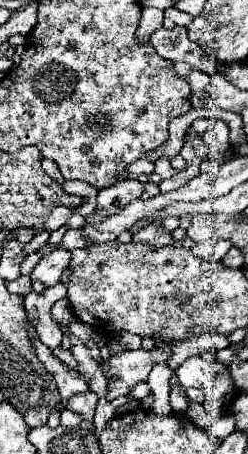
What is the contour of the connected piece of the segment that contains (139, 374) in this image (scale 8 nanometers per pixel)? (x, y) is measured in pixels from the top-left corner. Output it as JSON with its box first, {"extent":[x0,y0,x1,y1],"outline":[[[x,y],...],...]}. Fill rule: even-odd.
{"extent":[107,342,173,398],"outline":[[[165,342],[163,348],[155,346],[153,350],[123,350],[109,358],[107,366],[113,372],[113,378],[107,378],[107,388],[113,398],[123,396],[135,386],[137,382],[145,382],[153,364],[165,362],[165,356],[169,356],[169,348],[173,342]]]}

